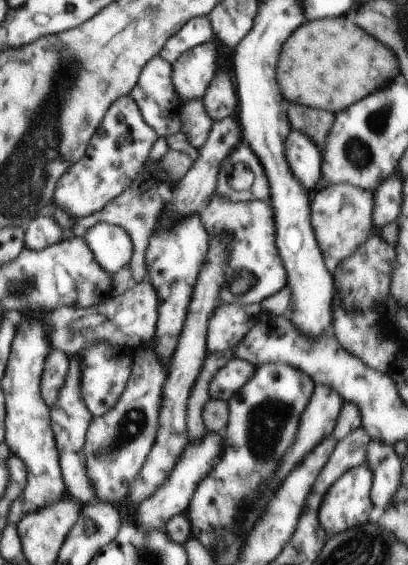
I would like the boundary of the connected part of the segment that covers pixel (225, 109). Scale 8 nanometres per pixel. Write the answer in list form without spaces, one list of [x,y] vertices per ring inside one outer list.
[[[218,64],[217,75],[202,98],[204,108],[214,123],[228,117],[236,118],[238,110],[237,92],[223,64]]]

